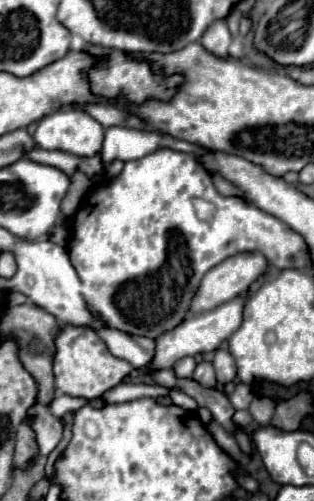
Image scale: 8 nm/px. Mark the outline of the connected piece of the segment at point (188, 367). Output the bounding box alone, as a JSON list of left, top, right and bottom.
[173,357,197,379]

